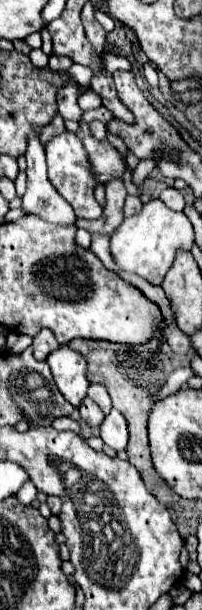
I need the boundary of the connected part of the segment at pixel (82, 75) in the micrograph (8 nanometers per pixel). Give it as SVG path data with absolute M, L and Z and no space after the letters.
M73 64L73 66L69 68L69 74L71 74L79 84L89 84L89 80L91 80L91 76L93 76L91 68L87 68L87 66L83 66L83 64Z

